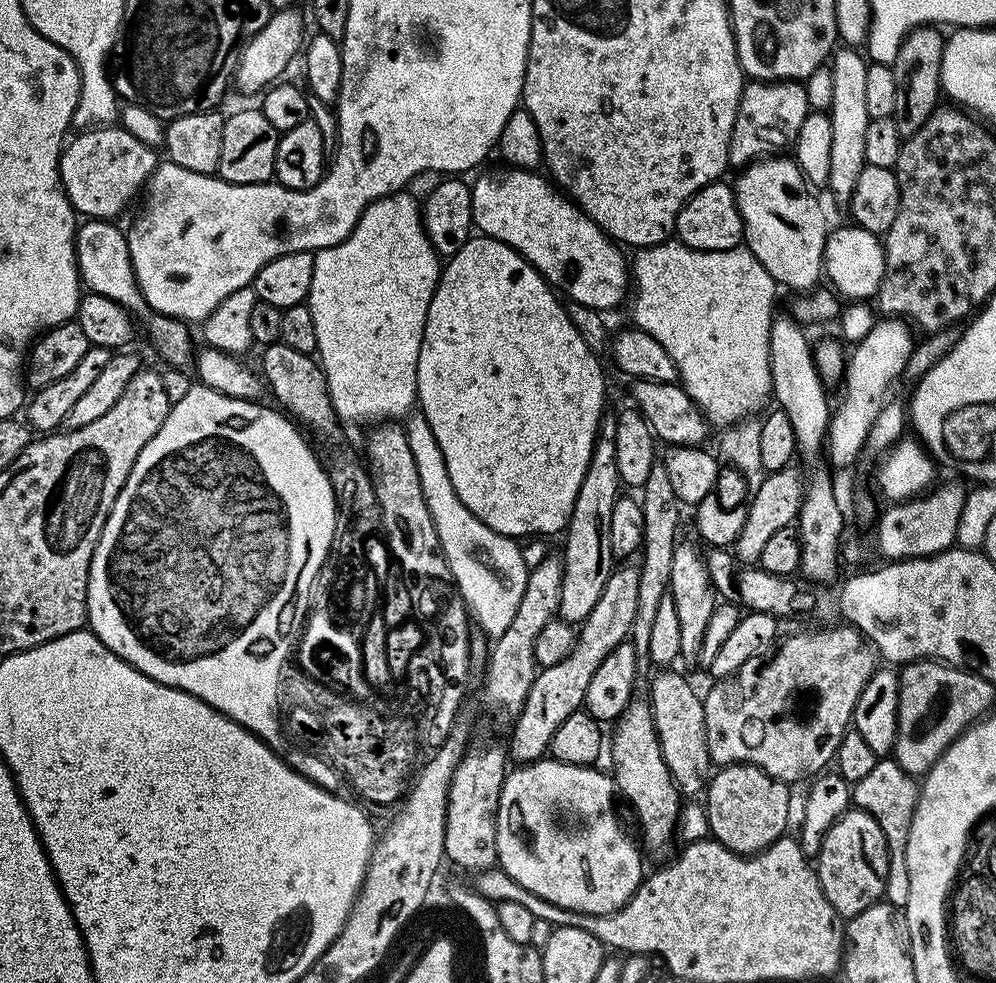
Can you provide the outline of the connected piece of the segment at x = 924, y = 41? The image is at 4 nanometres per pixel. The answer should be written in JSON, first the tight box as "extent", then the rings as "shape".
{"extent":[891,26,946,137],"shape":[[[936,26],[912,29],[898,46],[898,54],[891,64],[894,70],[894,87],[898,89],[898,95],[894,97],[894,119],[901,137],[914,135],[926,122],[926,118],[930,118],[930,114],[936,111],[936,99],[941,99],[940,75],[946,36],[940,32],[943,31]]]}

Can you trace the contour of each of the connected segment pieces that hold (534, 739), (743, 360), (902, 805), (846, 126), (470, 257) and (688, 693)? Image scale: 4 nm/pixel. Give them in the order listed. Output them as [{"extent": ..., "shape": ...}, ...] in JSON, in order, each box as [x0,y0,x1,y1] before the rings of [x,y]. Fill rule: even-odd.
[{"extent":[511,562,639,762],"shape":[[[632,562],[613,567],[610,578],[606,578],[606,586],[602,586],[602,598],[594,602],[594,610],[590,610],[584,623],[579,625],[570,654],[566,654],[562,662],[554,662],[554,666],[537,671],[534,686],[530,686],[530,694],[526,694],[526,702],[511,725],[511,759],[512,756],[516,762],[545,759],[549,755],[548,747],[554,738],[554,730],[558,730],[570,714],[584,708],[584,695],[590,686],[590,678],[594,678],[598,666],[606,662],[606,654],[630,637],[638,609],[639,572],[639,567]]]},{"extent":[630,238,778,426],"shape":[[[669,238],[663,244],[655,244],[652,248],[641,248],[633,256],[636,257],[631,257],[630,260],[630,284],[634,289],[630,296],[630,304],[632,300],[631,323],[635,327],[646,330],[646,334],[658,338],[658,342],[662,342],[662,346],[666,346],[666,354],[670,354],[670,358],[674,358],[679,383],[687,390],[688,397],[703,412],[709,425],[731,426],[736,424],[737,421],[755,417],[759,413],[759,408],[772,396],[772,375],[770,374],[770,334],[772,333],[774,319],[772,299],[775,298],[776,292],[778,293],[776,281],[770,278],[770,274],[766,274],[762,262],[758,262],[758,258],[754,258],[754,254],[743,246],[730,250],[703,252],[702,250],[687,248],[686,245],[675,238]]]},{"extent":[852,759,920,906],"shape":[[[877,759],[874,770],[862,778],[862,782],[855,784],[852,790],[852,804],[860,808],[878,826],[882,826],[882,834],[886,834],[888,843],[888,887],[886,889],[887,903],[897,906],[904,905],[908,900],[908,889],[902,886],[908,879],[908,872],[904,868],[906,842],[910,838],[910,822],[914,818],[916,803],[920,797],[917,777],[906,774],[902,766],[896,764],[895,759]]]},{"extent":[826,46,869,201],"shape":[[[840,46],[830,57],[833,74],[834,98],[828,117],[830,118],[830,178],[826,188],[838,199],[851,201],[854,185],[858,182],[858,174],[862,174],[866,158],[866,126],[868,111],[866,110],[866,70],[869,61],[863,51],[852,46]]]},{"extent":[416,234,605,538],"shape":[[[476,234],[468,239],[464,246],[443,265],[440,281],[434,290],[434,298],[430,298],[430,310],[426,314],[426,326],[422,334],[422,350],[418,354],[418,374],[416,375],[416,398],[419,411],[424,413],[426,422],[430,422],[430,430],[434,430],[434,438],[438,438],[438,446],[442,450],[442,458],[446,458],[446,471],[450,474],[450,482],[454,482],[454,491],[462,498],[462,506],[478,518],[478,522],[486,522],[490,530],[503,536],[520,538],[524,536],[552,536],[563,533],[568,527],[568,520],[574,510],[574,498],[578,498],[578,490],[582,487],[582,478],[586,478],[587,459],[580,456],[580,444],[576,440],[591,442],[596,439],[600,430],[600,417],[605,415],[604,408],[604,372],[600,369],[600,360],[592,352],[590,346],[582,340],[575,324],[572,323],[564,309],[565,301],[555,296],[553,285],[549,284],[539,270],[529,264],[520,253],[500,240],[491,240],[483,234]],[[532,440],[540,440],[540,448]],[[524,460],[528,460],[528,468],[532,473],[528,480],[536,484],[524,484],[520,481],[520,471],[524,468]],[[576,464],[576,472],[571,468]]]},{"extent":[650,670,714,797],"shape":[[[660,670],[651,677],[652,698],[650,705],[662,758],[669,767],[673,781],[685,797],[696,796],[705,791],[714,772],[710,750],[706,742],[706,714],[701,693],[692,689],[692,684],[676,670]]]}]

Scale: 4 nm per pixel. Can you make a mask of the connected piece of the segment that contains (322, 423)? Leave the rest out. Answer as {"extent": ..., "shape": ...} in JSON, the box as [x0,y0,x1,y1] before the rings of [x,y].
{"extent":[261,341,344,446],"shape":[[[280,341],[267,345],[263,349],[261,375],[268,390],[278,400],[277,405],[284,409],[297,421],[302,420],[306,425],[316,430],[317,436],[324,442],[336,446],[343,442],[344,434],[340,421],[333,408],[326,382],[324,369],[313,356],[301,354]]]}

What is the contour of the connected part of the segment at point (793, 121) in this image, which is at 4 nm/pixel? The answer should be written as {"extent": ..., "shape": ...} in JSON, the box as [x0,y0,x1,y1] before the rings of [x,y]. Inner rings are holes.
{"extent":[729,80,809,170],"shape":[[[752,80],[745,83],[738,102],[738,114],[734,118],[734,130],[730,134],[729,165],[736,170],[747,168],[755,160],[783,153],[783,148],[791,149],[809,111],[807,90],[799,80]]]}

